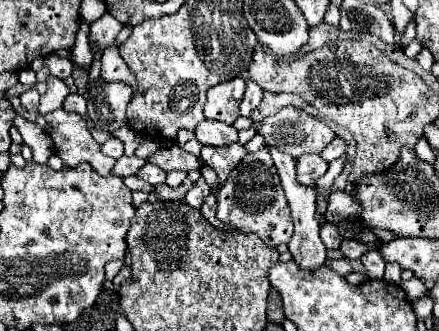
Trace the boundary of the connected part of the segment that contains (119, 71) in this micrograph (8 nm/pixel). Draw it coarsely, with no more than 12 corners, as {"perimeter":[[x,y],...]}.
{"perimeter":[[119,44],[103,50],[101,76],[123,80],[137,90],[137,80],[119,56]]}

